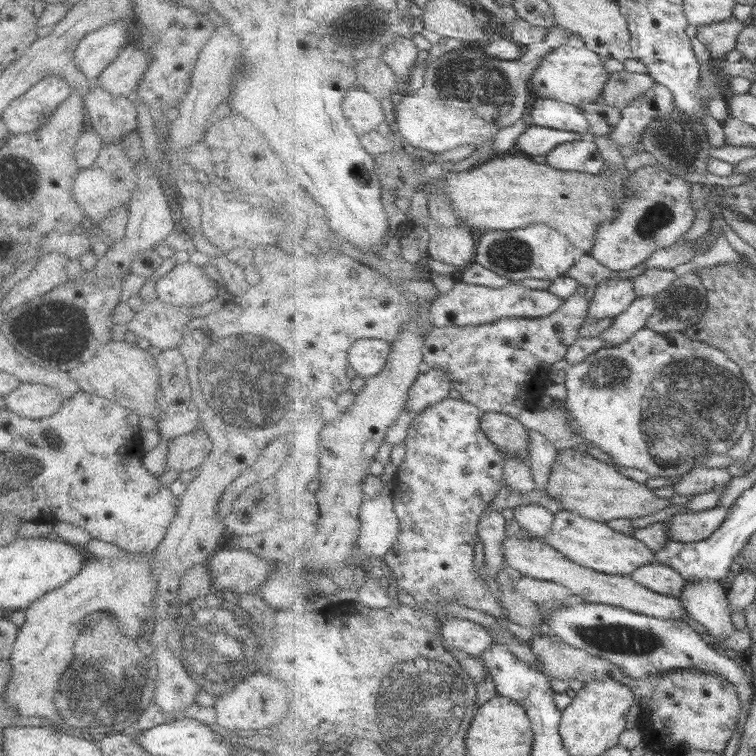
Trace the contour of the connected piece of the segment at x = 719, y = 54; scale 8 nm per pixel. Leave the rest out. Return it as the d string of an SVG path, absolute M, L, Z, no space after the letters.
M730 18L726 22L704 25L698 28L698 38L709 49L714 59L724 60L732 50L737 50L744 22Z

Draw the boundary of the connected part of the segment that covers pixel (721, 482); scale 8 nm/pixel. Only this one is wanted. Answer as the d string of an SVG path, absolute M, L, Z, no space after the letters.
M715 463L710 468L708 466L696 467L696 470L685 475L673 486L676 494L692 496L712 492L718 486L726 486L728 482L732 482L732 478L729 467Z

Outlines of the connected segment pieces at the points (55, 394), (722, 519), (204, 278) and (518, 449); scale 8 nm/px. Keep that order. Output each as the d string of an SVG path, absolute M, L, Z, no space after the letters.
M24 382L4 396L8 410L32 420L54 415L56 411L60 411L65 400L67 399L62 396L60 390L32 382Z
M718 506L713 509L692 513L678 513L670 521L664 522L665 528L672 532L674 541L691 543L710 539L730 517L732 507Z
M178 263L155 285L161 302L176 307L204 307L217 297L217 287L204 267L194 263Z
M501 412L485 413L482 426L506 459L531 459L532 430L520 419Z

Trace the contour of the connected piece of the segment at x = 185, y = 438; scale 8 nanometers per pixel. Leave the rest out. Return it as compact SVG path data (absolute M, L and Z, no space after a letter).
M203 428L170 439L167 448L168 471L184 472L197 469L212 451L212 442Z

